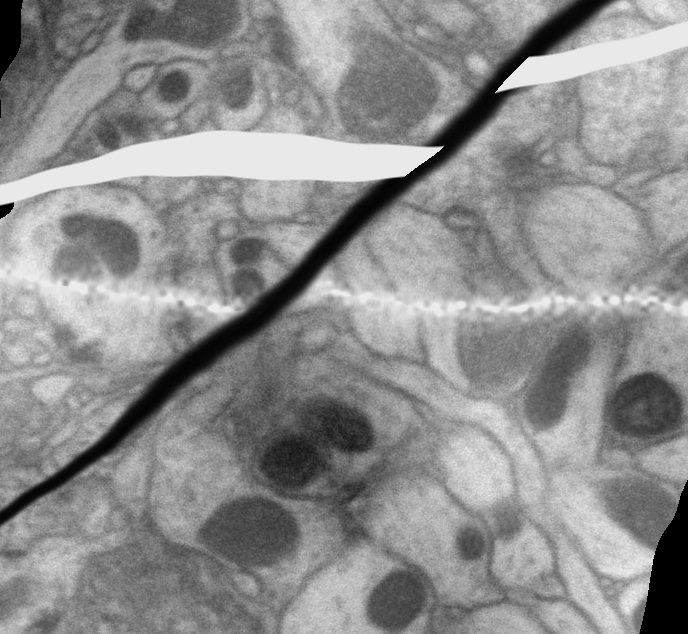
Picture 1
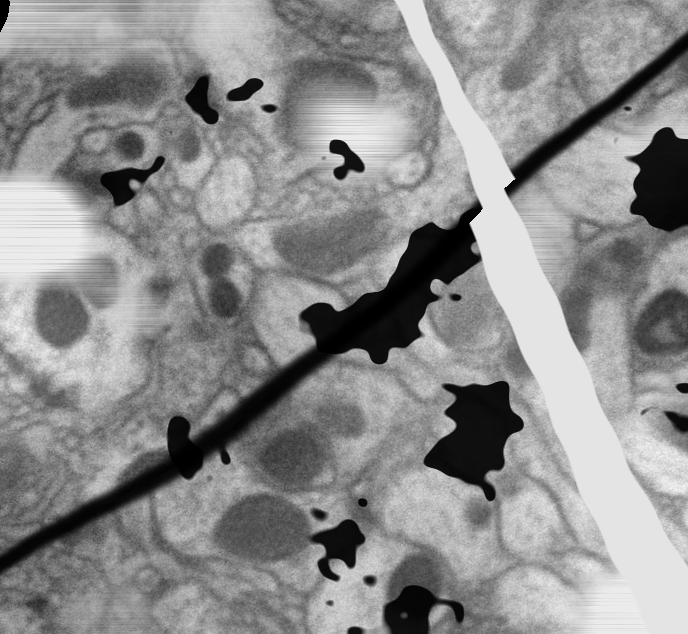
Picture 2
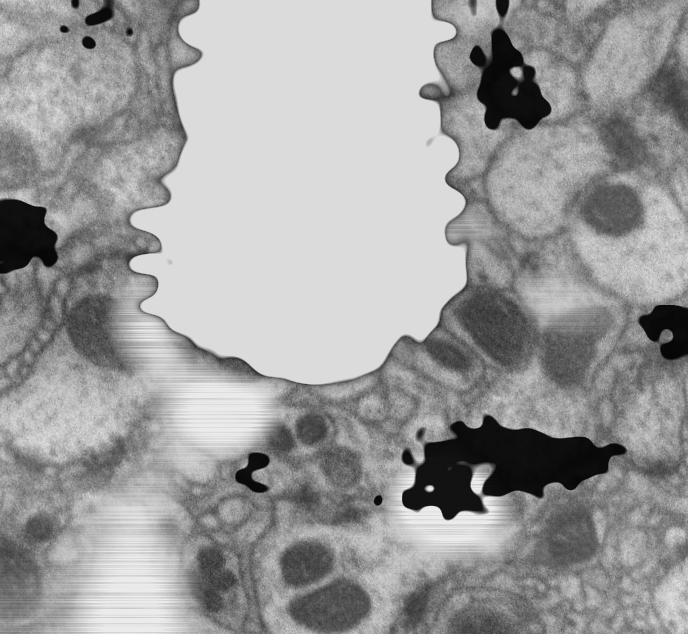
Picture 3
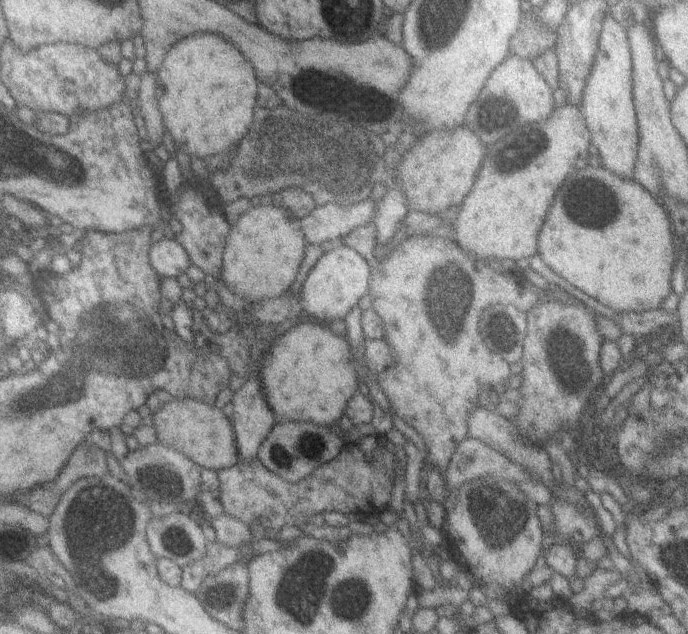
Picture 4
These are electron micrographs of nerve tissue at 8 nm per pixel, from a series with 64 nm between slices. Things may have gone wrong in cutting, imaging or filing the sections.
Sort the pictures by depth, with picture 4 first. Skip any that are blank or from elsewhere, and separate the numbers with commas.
4, 1, 2, 3

